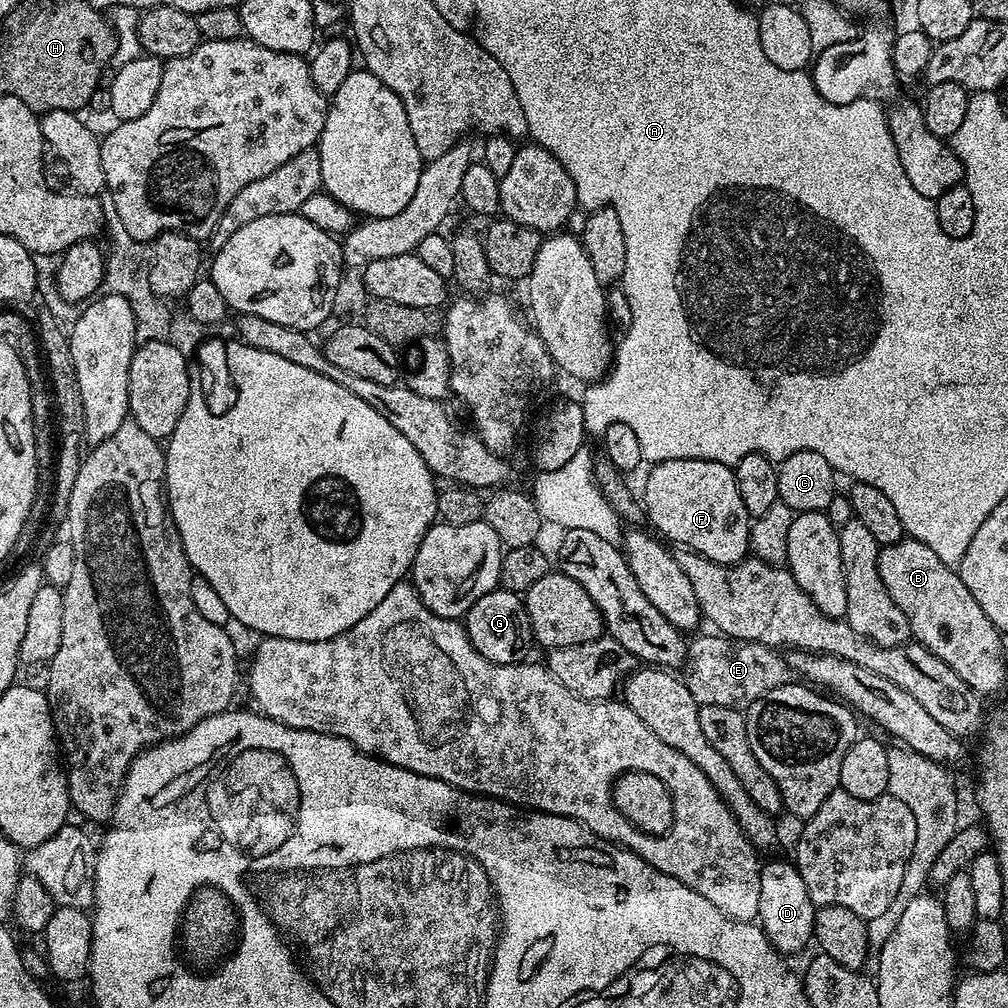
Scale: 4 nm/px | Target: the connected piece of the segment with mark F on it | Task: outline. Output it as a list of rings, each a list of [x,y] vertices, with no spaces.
[[[661,460],[649,468],[652,469],[644,480],[642,508],[646,513],[646,520],[653,524],[651,527],[665,541],[673,540],[673,545],[694,550],[719,564],[739,564],[749,555],[748,536],[752,533],[752,525],[742,502],[742,494],[738,494],[735,471],[729,465],[713,460]]]

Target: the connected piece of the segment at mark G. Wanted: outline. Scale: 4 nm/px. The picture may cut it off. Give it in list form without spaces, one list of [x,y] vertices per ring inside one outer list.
[[[496,587],[490,594],[482,594],[464,617],[462,623],[474,650],[495,664],[519,664],[529,659],[528,651],[534,648],[530,618],[526,614],[523,595]]]

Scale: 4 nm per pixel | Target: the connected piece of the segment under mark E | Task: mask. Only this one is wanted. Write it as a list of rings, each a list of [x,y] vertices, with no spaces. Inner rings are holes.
[[[722,634],[711,635],[701,640],[700,652],[691,655],[684,673],[685,684],[700,705],[746,708],[770,690],[793,681],[792,669],[775,649]]]

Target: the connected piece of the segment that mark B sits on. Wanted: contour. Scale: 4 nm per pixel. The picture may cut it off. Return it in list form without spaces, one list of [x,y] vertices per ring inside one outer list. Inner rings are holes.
[[[905,538],[881,547],[878,574],[882,574],[886,594],[894,598],[894,606],[906,614],[913,637],[942,658],[981,697],[998,695],[1004,684],[1002,633],[986,618],[982,606],[974,602],[974,594],[966,590],[959,571],[942,562],[921,540]]]

